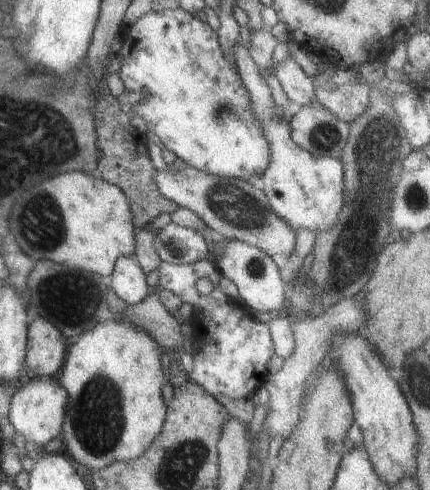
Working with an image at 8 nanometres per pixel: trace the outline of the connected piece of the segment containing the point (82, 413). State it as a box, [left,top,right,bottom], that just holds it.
[59,318,167,472]

